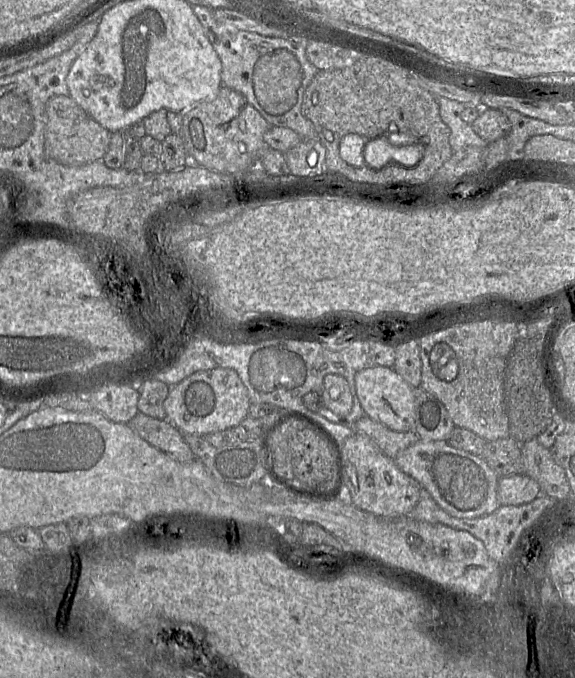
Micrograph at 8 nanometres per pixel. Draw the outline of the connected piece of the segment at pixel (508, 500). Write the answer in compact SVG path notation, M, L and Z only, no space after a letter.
M515 474L499 478L497 494L500 505L521 505L541 495L541 488L528 475Z

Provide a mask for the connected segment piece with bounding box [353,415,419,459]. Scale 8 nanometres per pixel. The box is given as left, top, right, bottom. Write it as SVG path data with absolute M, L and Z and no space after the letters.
M366 415L356 421L353 430L354 433L368 436L385 455L392 459L419 440L414 431L396 432Z

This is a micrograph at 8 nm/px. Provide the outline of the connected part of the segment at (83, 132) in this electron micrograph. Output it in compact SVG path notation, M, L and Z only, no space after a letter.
M58 95L47 102L45 150L57 162L67 166L80 166L102 160L109 147L110 135L71 96Z

